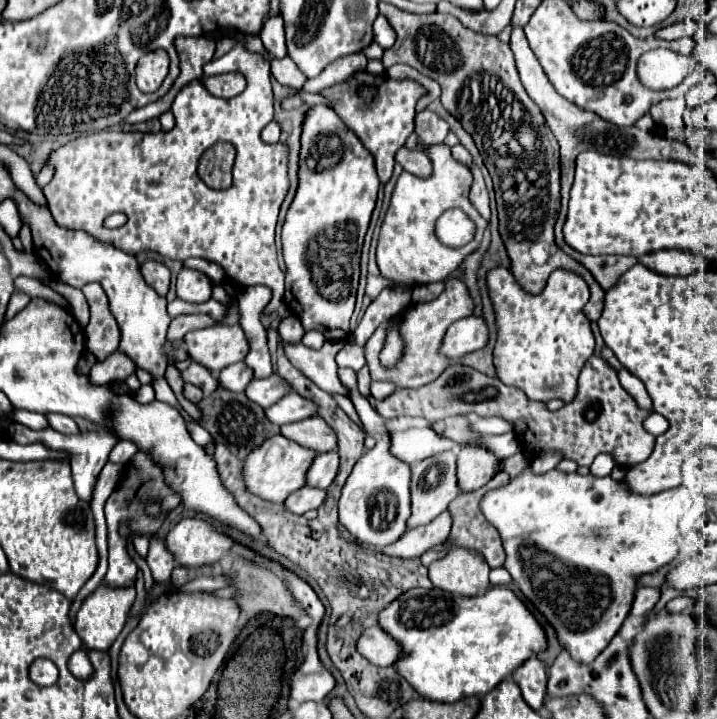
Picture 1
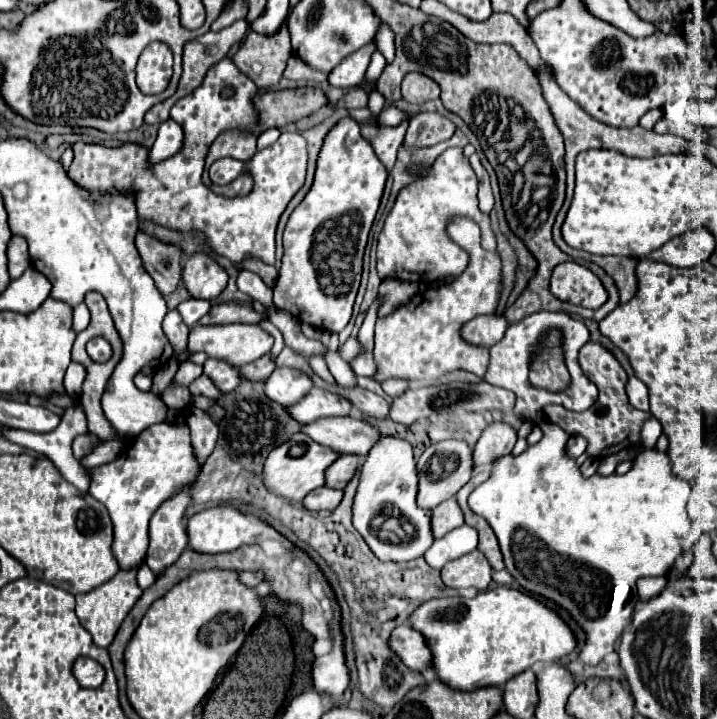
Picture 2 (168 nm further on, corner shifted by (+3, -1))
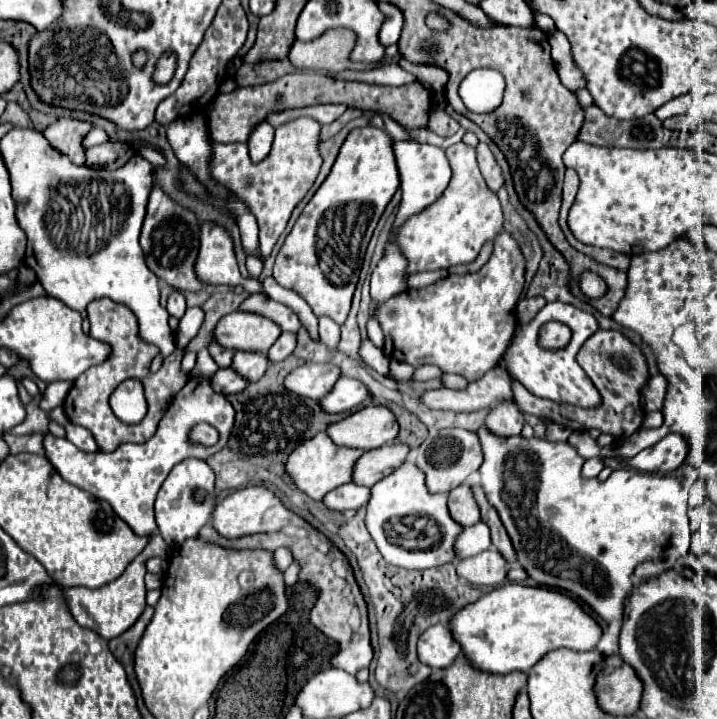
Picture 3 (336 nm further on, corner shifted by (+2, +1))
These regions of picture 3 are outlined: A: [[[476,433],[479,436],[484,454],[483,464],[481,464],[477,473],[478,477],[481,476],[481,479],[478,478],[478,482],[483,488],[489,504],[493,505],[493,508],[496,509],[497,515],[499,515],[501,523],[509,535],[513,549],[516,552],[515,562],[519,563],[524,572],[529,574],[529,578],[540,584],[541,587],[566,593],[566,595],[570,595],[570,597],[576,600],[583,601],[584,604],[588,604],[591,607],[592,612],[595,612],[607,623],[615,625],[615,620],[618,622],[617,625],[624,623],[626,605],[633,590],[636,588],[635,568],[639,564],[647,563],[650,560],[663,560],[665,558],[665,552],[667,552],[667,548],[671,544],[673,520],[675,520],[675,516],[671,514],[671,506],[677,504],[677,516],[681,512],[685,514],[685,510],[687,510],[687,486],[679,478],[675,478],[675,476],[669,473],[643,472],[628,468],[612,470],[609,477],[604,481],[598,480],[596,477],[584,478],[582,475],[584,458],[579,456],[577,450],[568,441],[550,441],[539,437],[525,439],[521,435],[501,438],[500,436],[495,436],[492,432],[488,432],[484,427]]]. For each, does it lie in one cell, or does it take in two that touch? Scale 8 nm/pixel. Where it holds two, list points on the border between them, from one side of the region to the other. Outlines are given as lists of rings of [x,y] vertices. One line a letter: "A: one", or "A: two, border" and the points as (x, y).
A: one

